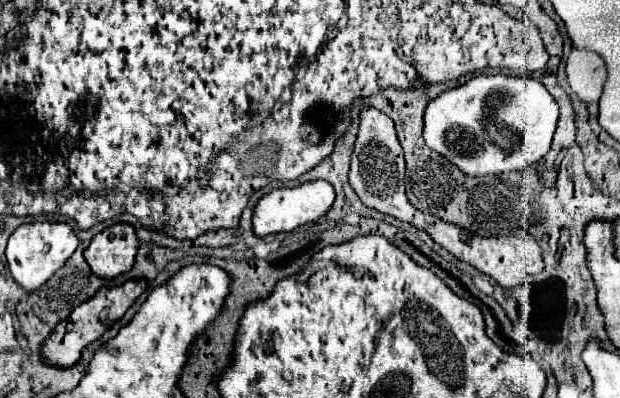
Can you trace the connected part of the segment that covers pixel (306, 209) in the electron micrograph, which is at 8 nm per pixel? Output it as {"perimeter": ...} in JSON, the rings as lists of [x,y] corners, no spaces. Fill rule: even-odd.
{"perimeter":[[[324,180],[306,182],[294,188],[276,188],[270,194],[262,196],[254,208],[254,216],[252,216],[254,234],[268,236],[268,234],[278,234],[278,232],[292,232],[298,226],[304,226],[322,218],[330,210],[332,204],[334,204],[334,188]]]}

